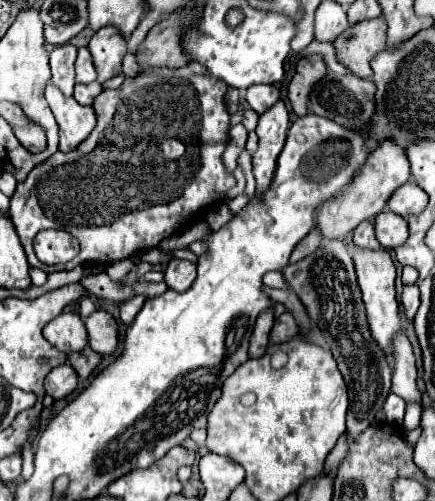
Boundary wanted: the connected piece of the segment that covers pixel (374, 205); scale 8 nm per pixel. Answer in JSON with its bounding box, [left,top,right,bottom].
[318,145,410,239]

